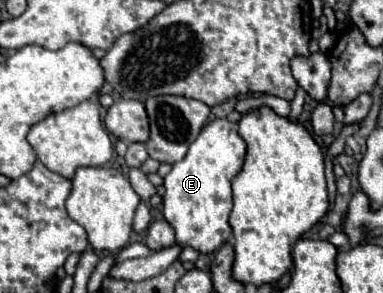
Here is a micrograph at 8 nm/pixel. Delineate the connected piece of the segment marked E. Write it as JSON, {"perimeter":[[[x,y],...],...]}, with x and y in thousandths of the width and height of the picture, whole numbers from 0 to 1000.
{"perimeter":[[[569,403],[543,416],[496,491],[491,526],[449,567],[428,608],[428,744],[460,785],[460,833],[501,840],[522,867],[569,853],[606,799],[595,737],[606,717],[606,608],[637,560],[637,478],[621,457],[621,416]]]}

